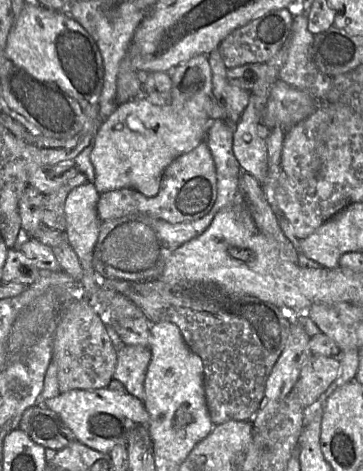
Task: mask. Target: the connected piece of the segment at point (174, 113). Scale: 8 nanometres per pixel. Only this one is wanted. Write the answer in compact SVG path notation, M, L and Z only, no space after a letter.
M197 55L169 73L172 82L172 101L168 105L153 104L139 96L118 105L100 125L94 135L90 159L95 170L94 186L98 193L132 188L146 197L157 195L164 170L179 156L205 142L208 133L208 103L213 98L212 73L207 55Z

